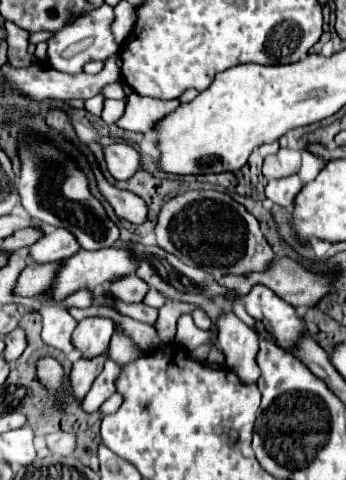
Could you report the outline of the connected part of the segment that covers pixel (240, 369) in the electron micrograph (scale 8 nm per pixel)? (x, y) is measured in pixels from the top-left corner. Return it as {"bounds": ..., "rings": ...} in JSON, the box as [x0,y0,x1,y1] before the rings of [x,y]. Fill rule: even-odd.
{"bounds":[215,311,259,385],"rings":[[[225,311],[215,321],[217,345],[227,359],[227,369],[231,369],[245,385],[257,383],[259,367],[255,365],[255,353],[259,351],[259,337],[247,327],[233,311]]]}

